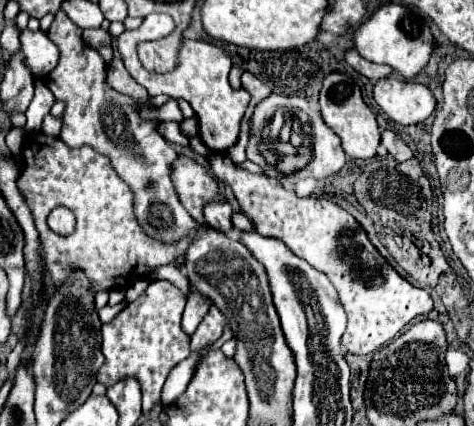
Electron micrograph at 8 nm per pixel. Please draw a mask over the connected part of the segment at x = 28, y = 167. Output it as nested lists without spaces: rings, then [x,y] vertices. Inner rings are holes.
[[[32,132],[24,138],[20,158],[22,172],[18,178],[18,188],[34,214],[46,268],[54,288],[62,288],[66,278],[78,270],[90,280],[92,294],[100,290],[128,288],[136,280],[148,278],[154,268],[174,262],[174,258],[184,254],[184,250],[190,246],[190,236],[180,238],[178,242],[162,242],[150,238],[142,230],[134,216],[134,192],[120,180],[110,164],[110,158],[96,152],[92,146],[70,148],[60,138],[46,136],[44,132]],[[58,206],[72,210],[76,216],[76,228],[68,236],[52,232],[46,224],[48,214]]]

